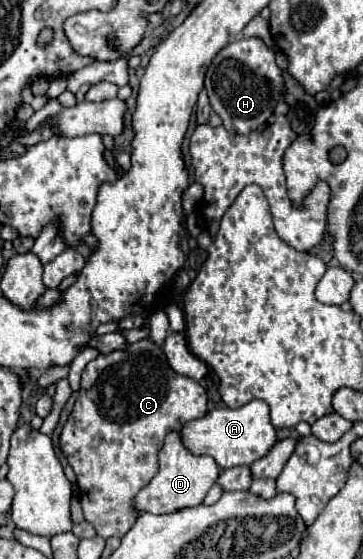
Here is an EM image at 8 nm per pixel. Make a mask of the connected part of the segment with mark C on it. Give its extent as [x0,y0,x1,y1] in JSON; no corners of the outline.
[60,339,208,537]

